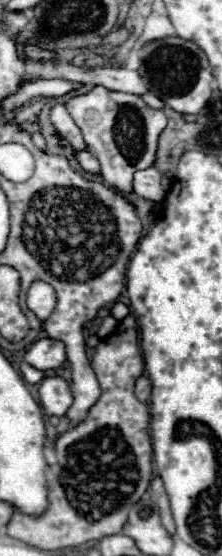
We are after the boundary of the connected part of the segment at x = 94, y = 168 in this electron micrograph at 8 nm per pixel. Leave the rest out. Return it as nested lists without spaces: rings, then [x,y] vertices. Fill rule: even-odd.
[[[87,148],[87,150],[77,150],[73,156],[75,156],[77,164],[79,164],[85,172],[91,172],[91,174],[95,174],[95,176],[99,176],[99,174],[101,174],[99,160],[97,160],[97,156],[95,156],[89,148]]]

